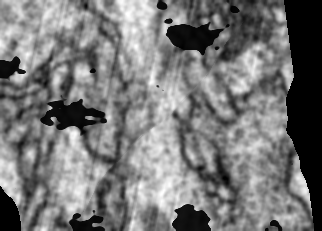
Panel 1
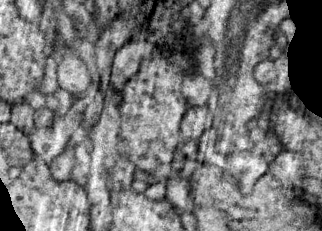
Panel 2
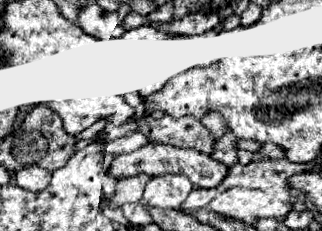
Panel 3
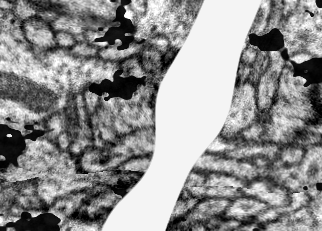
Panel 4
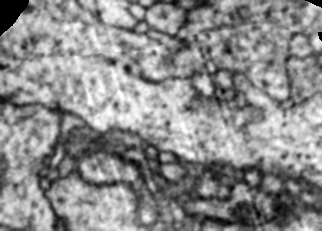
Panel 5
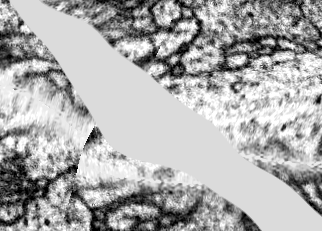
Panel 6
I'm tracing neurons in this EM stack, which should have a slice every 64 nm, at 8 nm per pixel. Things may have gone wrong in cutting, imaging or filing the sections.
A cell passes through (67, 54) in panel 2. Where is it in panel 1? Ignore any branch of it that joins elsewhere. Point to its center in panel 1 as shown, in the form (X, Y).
(82, 73)

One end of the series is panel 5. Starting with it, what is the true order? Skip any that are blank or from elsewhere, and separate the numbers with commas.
5, 6, 1, 3, 4, 2

